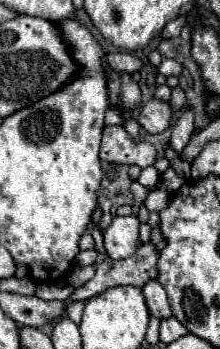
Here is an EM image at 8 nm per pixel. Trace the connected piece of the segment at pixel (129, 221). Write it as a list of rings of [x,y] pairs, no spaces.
[[[135,215],[129,217],[113,217],[111,225],[105,231],[105,251],[111,259],[125,259],[133,255],[139,247],[139,219]]]

